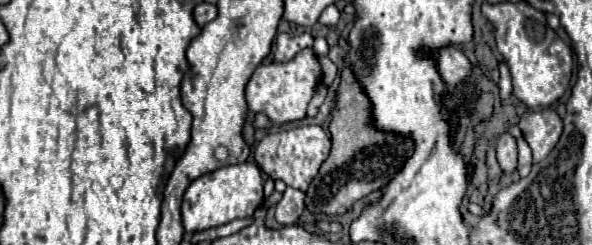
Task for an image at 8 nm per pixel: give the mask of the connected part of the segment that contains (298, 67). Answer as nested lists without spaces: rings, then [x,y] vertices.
[[[304,48],[296,58],[288,62],[260,64],[246,84],[248,108],[254,114],[264,114],[274,126],[292,126],[304,120],[308,102],[316,94],[316,86],[322,80],[322,68],[312,48]]]

